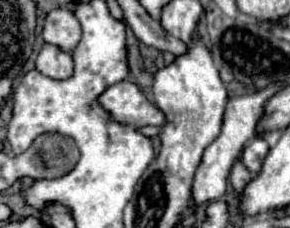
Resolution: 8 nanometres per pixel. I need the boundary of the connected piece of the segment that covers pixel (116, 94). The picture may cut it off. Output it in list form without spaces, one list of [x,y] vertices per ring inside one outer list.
[[[118,82],[114,86],[108,86],[100,96],[98,104],[104,108],[106,114],[112,116],[112,120],[126,124],[126,126],[162,126],[164,114],[146,100],[146,96],[140,92],[140,88],[132,82]]]

